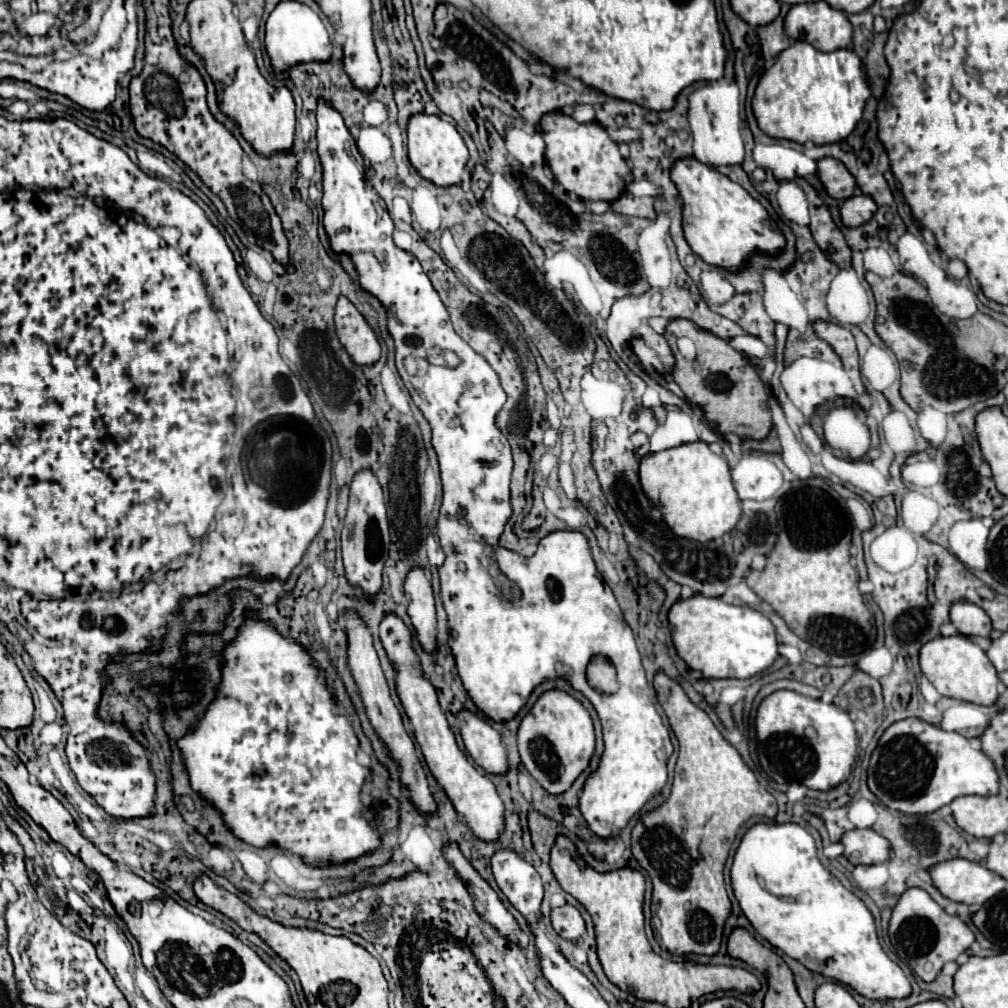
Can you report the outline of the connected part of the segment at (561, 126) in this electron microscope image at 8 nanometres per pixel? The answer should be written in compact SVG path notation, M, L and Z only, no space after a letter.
M555 111L543 115L541 135L547 143L545 159L555 175L555 181L561 183L565 191L575 193L583 201L613 203L633 181L633 171L619 153L619 145L607 135L607 131L599 123L579 125L573 117Z

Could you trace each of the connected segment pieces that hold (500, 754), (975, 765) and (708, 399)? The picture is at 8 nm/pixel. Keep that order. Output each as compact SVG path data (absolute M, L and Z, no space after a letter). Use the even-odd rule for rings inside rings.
M461 709L457 719L465 749L475 759L475 763L479 763L489 773L505 773L505 747L501 745L501 735L491 727L491 723L469 709Z
M921 719L897 721L883 733L869 761L867 783L885 807L911 815L933 813L963 795L999 793L997 769L975 741Z
M675 319L667 325L667 339L677 357L673 379L679 383L683 395L699 405L705 413L705 419L715 425L721 433L737 433L743 439L765 439L773 429L771 409L767 403L767 387L761 381L757 369L751 361L735 351L729 341L711 335L709 331L697 327L693 321ZM677 337L691 337L697 345L697 359L687 361L677 351Z

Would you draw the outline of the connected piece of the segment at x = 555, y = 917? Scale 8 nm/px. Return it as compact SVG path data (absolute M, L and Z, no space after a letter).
M573 905L555 907L551 911L551 921L553 921L553 929L565 939L579 939L585 933L583 917Z

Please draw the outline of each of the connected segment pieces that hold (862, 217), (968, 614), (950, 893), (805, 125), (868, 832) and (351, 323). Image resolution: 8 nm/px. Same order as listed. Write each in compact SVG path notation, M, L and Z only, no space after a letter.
M857 195L849 197L841 205L841 217L847 227L857 227L865 225L865 221L873 219L873 213L877 213L877 205L869 195Z
M955 603L951 607L951 623L967 637L983 637L991 639L993 625L989 621L989 615L973 605L973 603Z
M951 859L929 869L935 887L951 901L983 905L1005 889L1005 879L989 871L983 863L969 859Z
M795 41L761 77L753 99L753 113L759 129L769 137L825 145L851 135L869 97L871 85L865 77L865 69L861 69L861 57L857 57L853 49L823 53L807 41Z
M853 829L847 831L841 839L845 845L845 857L853 865L877 865L885 863L891 857L889 839L879 835L873 829Z
M347 297L337 301L337 337L357 365L377 363L381 345L375 331Z

